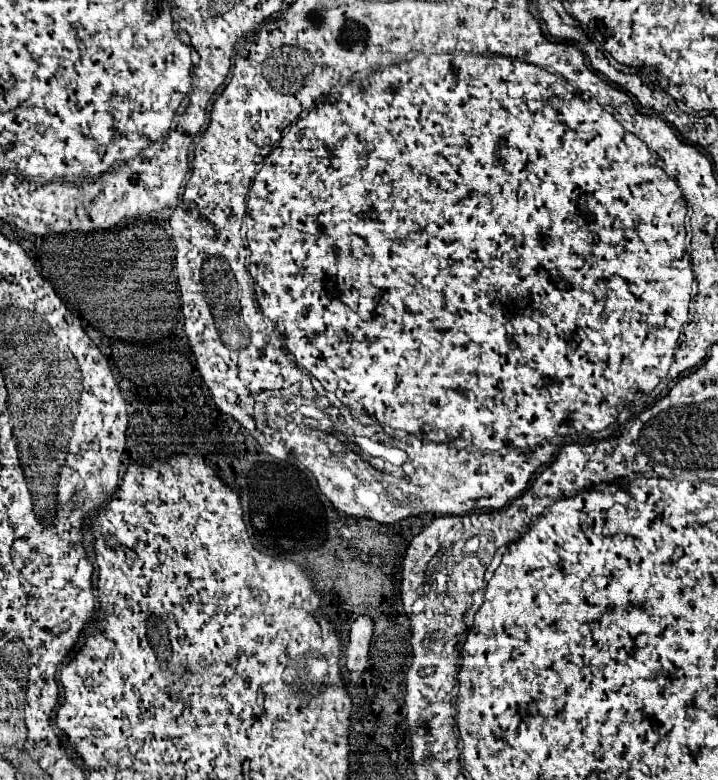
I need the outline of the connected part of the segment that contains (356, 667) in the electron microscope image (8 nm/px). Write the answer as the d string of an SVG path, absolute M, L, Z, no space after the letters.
M359 616L349 632L349 644L347 644L347 656L345 656L345 668L349 674L357 676L363 672L367 666L367 656L369 656L369 642L373 634L373 622L369 616Z

